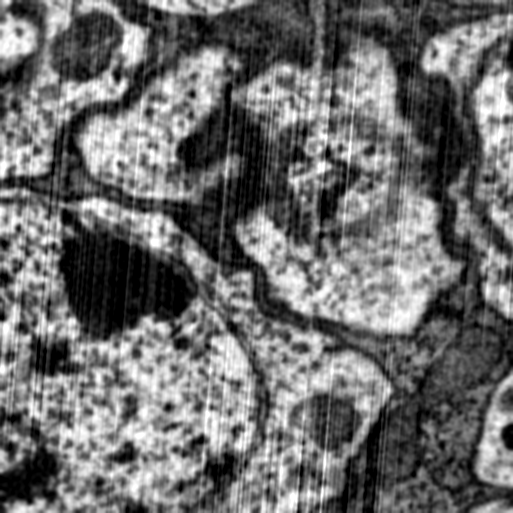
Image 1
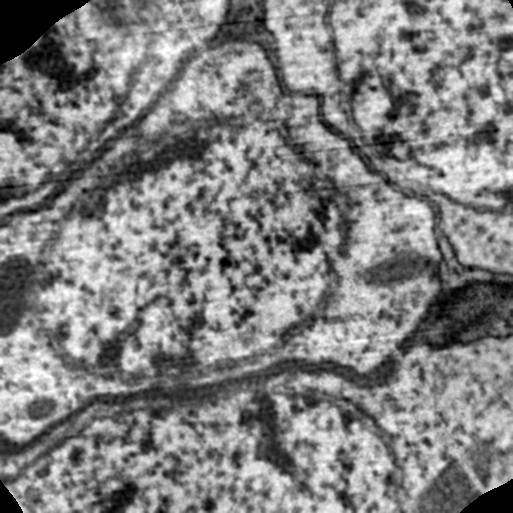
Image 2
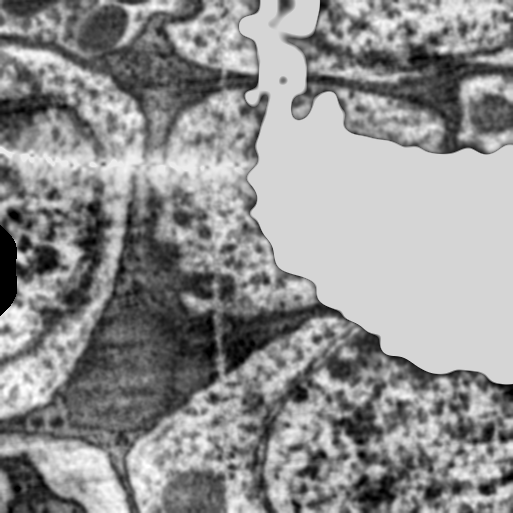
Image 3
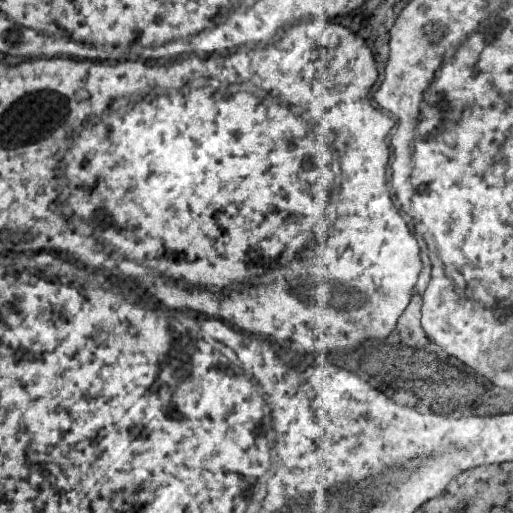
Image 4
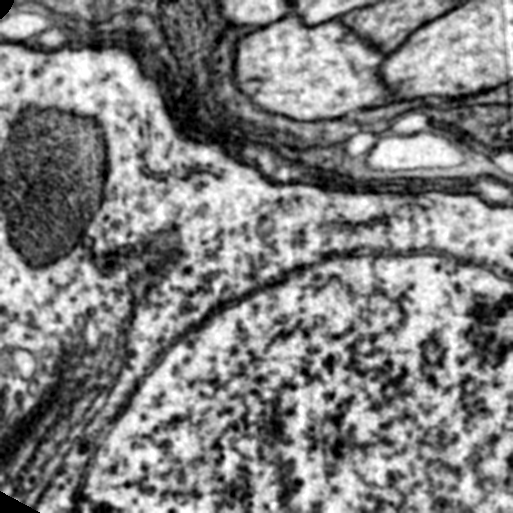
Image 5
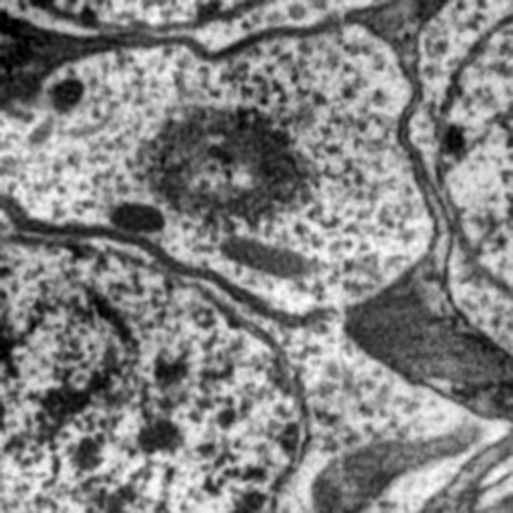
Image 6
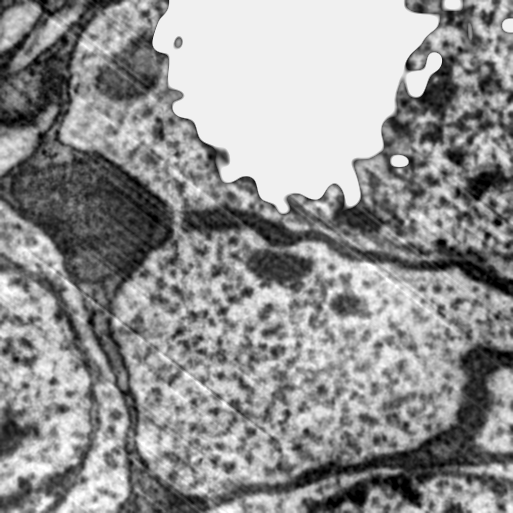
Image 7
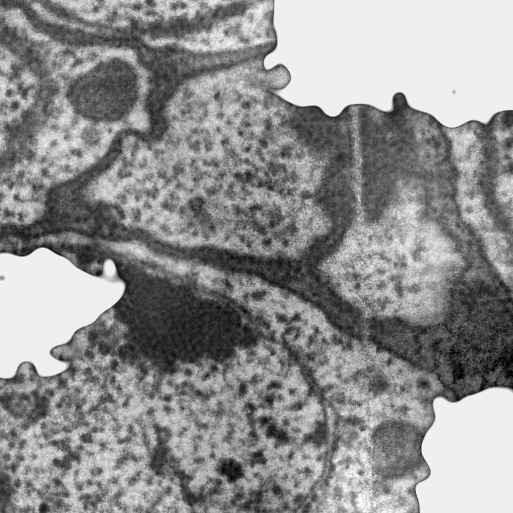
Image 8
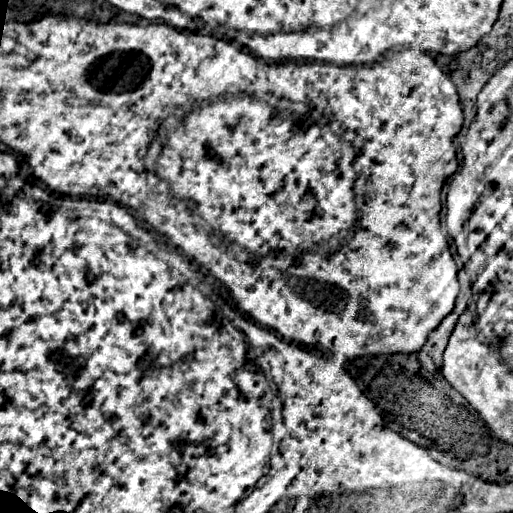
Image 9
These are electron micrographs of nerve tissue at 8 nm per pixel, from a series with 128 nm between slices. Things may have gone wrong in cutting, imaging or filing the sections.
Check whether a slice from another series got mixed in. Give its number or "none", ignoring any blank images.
5

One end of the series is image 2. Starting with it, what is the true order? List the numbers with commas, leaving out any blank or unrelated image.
2, 4, 9, 6, 7, 3, 8, 1

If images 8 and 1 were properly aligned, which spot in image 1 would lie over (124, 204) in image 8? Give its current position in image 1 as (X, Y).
(80, 161)

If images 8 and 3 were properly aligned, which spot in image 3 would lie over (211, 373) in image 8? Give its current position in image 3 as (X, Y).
(377, 400)

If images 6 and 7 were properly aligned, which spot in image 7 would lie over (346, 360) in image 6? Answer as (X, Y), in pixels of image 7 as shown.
(165, 168)

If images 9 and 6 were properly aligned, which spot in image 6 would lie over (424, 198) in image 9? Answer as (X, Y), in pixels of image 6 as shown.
(384, 150)

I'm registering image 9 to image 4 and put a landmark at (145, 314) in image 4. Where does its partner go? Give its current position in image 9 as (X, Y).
(174, 291)

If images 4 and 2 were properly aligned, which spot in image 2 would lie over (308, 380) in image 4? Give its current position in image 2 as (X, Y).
(387, 362)

